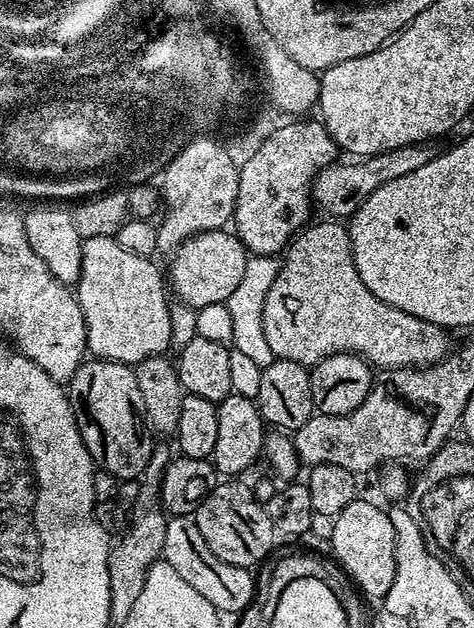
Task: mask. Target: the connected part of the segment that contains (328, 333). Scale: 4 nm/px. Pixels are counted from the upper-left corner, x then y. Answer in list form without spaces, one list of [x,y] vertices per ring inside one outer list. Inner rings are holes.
[[[339,220],[323,221],[327,222],[319,222],[316,226],[314,224],[308,225],[291,239],[279,263],[276,280],[273,281],[268,295],[265,296],[263,312],[265,339],[268,340],[274,357],[285,361],[296,361],[297,364],[310,368],[318,364],[322,358],[328,358],[334,354],[357,354],[372,367],[389,370],[432,366],[434,362],[439,362],[442,358],[447,357],[453,346],[453,342],[447,339],[448,331],[437,324],[429,324],[429,320],[421,320],[417,316],[409,316],[409,312],[401,312],[401,308],[393,308],[389,304],[377,300],[377,296],[373,296],[373,292],[369,292],[369,288],[365,288],[365,280],[361,280],[361,276],[357,272],[357,264],[353,260],[353,252],[351,251],[351,235],[348,227]]]

